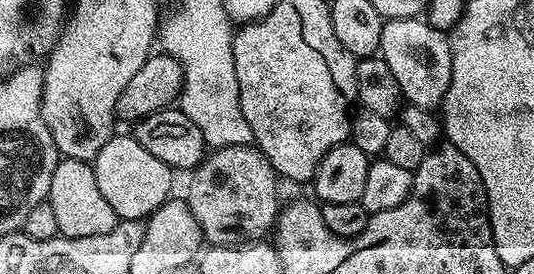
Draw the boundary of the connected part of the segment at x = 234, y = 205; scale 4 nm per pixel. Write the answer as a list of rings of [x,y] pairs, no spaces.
[[[255,144],[211,150],[189,177],[186,200],[209,246],[250,245],[273,232],[282,208],[276,198],[278,174]]]

